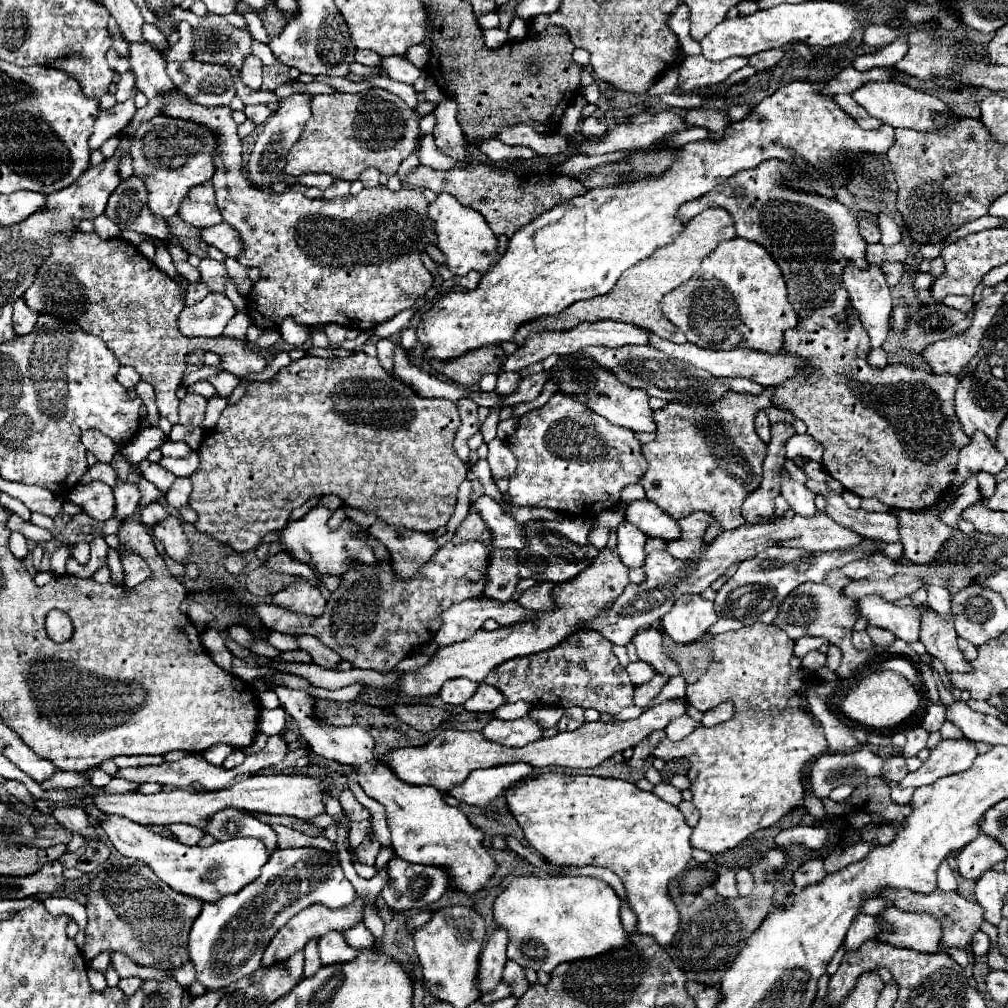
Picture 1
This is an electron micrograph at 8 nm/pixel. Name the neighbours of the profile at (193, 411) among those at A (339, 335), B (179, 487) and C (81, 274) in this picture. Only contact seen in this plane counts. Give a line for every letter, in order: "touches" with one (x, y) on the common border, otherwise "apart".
A: apart
B: apart
C: touches (178, 411)

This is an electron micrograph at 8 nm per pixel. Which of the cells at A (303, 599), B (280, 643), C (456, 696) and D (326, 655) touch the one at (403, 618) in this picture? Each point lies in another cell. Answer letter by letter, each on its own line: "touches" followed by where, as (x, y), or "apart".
A: touches (299, 613)
B: touches (281, 632)
C: apart
D: touches (321, 642)

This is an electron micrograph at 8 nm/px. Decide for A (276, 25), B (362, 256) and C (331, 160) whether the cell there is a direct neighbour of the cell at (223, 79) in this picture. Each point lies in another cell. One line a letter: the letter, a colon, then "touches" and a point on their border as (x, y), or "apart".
A: apart
B: touches (186, 96)
C: apart

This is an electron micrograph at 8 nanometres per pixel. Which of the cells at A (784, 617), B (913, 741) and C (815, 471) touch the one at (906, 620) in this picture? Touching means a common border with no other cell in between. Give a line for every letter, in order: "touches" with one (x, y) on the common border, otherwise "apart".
A: touches (854, 609)
B: apart
C: apart

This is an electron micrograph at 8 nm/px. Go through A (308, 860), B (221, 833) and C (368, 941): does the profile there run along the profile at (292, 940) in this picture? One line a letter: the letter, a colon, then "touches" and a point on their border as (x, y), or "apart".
A: touches (301, 910)
B: apart
C: touches (352, 926)

